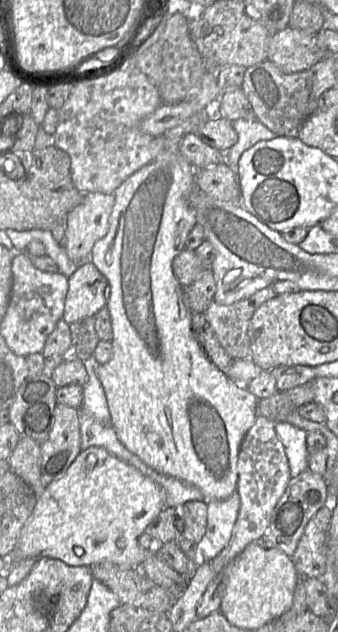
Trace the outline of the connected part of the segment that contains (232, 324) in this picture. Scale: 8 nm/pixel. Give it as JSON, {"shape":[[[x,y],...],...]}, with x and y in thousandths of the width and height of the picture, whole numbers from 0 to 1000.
{"shape":[[[790,453],[763,459],[749,467],[680,483],[651,483],[627,475],[604,492],[609,505],[630,519],[651,546],[686,568],[740,566],[740,544],[731,527],[737,509],[757,489],[814,467],[820,465],[808,453]]]}

